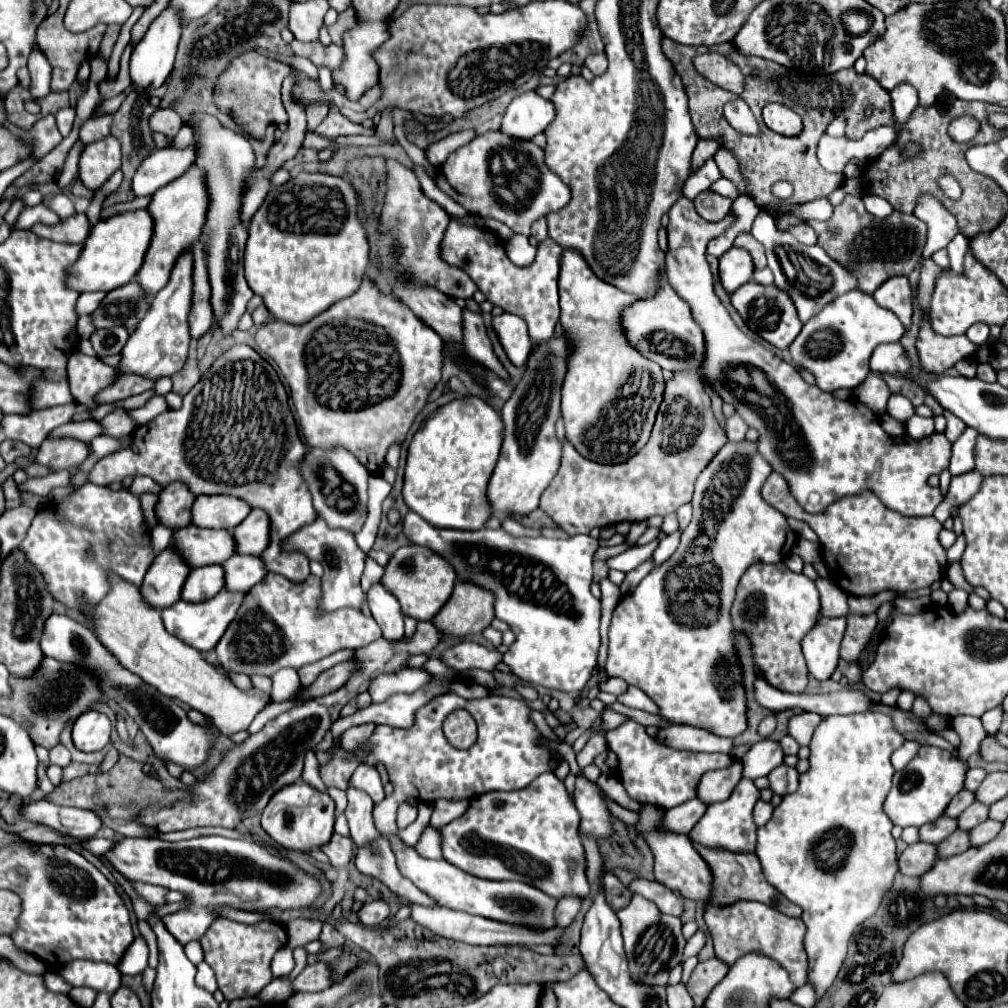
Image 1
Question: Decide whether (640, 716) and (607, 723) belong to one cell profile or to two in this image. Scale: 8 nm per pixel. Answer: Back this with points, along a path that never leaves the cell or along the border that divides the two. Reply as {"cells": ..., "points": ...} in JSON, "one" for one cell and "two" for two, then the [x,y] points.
{"cells":"two","points":[[608,706],[611,707],[611,709],[613,709],[614,711],[617,711],[618,713],[624,715],[626,718],[628,718],[628,720]]}

